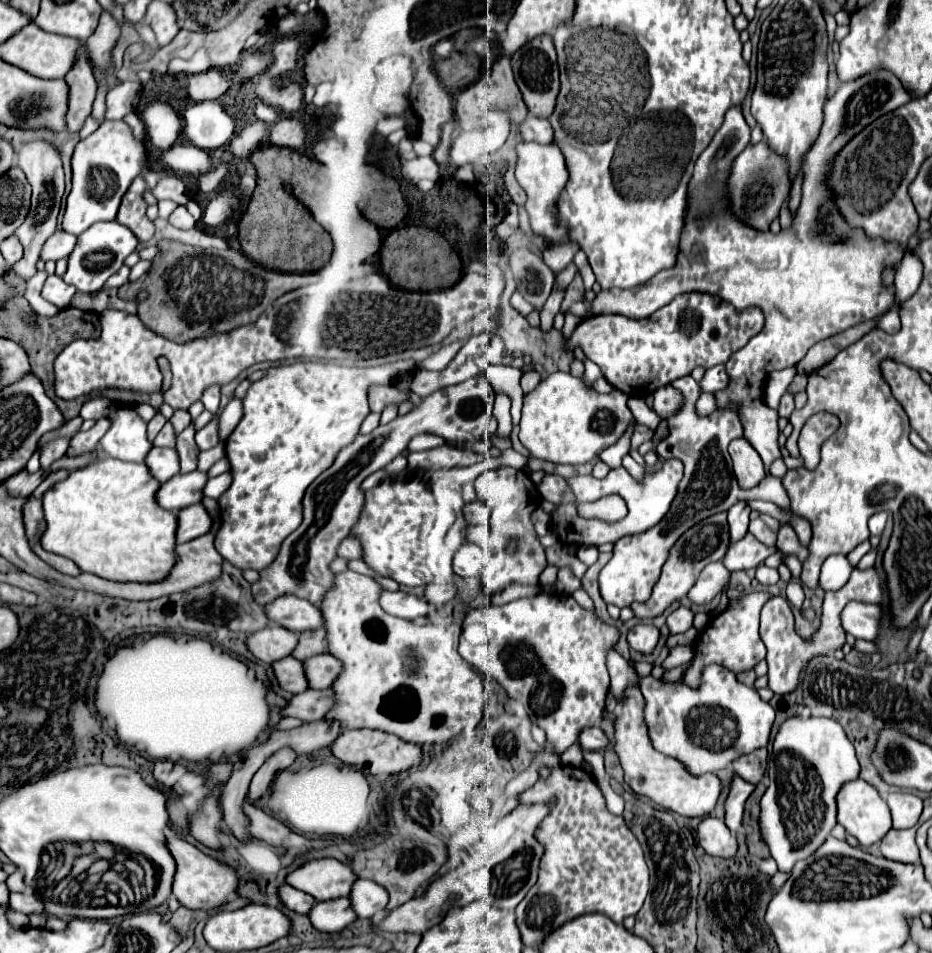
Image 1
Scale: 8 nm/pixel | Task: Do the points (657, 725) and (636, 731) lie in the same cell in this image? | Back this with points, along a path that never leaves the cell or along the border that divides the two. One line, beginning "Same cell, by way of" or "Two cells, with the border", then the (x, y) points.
Two cells, with the border (638, 685), (644, 699), (644, 720), (651, 745), (659, 753), (678, 759), (687, 771)

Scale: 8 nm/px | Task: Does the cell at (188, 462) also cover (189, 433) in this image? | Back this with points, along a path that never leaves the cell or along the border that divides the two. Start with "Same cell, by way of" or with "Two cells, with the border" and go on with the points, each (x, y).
Same cell, by way of (190, 456)

